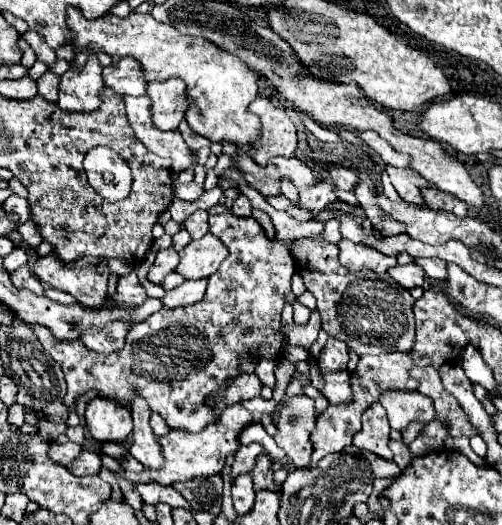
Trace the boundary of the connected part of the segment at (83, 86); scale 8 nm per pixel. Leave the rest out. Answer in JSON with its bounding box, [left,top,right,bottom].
[58,55,102,111]

